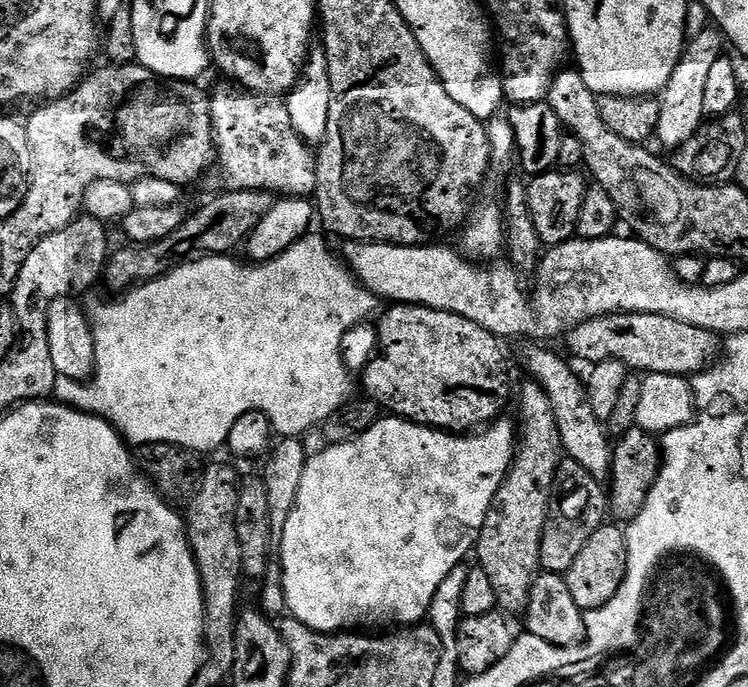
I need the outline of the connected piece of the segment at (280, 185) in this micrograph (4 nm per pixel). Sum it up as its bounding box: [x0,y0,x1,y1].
[210,90,316,198]

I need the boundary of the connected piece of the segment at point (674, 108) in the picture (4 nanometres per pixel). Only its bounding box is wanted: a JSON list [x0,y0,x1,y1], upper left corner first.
[655,26,725,150]

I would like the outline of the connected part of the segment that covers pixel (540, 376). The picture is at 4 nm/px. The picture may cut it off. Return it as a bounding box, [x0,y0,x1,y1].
[524,346,613,482]

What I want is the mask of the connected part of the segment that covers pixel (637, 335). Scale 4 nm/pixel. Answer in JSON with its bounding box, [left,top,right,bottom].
[567,312,722,378]

